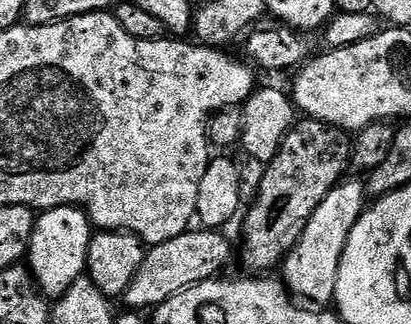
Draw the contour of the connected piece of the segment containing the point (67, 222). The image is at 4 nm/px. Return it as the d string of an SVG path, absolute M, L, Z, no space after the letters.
M60 206L47 210L34 221L27 265L46 298L62 298L67 288L71 288L71 284L75 284L75 280L86 273L85 261L89 255L89 241L94 233L88 214L79 206Z

